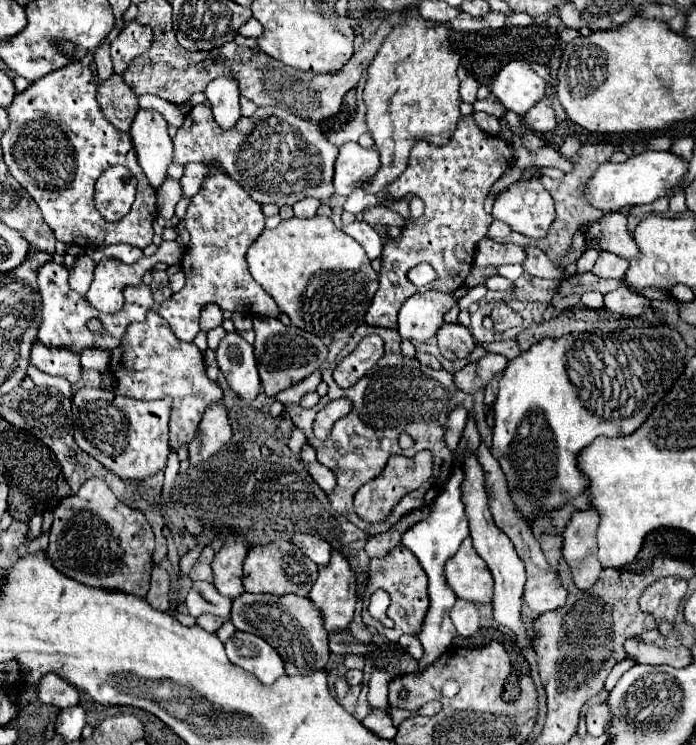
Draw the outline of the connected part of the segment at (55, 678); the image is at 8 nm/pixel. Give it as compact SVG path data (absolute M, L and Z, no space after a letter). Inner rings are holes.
M47 673L39 681L39 699L43 703L65 709L79 703L79 689L73 687L71 683L65 683L63 677L55 673Z

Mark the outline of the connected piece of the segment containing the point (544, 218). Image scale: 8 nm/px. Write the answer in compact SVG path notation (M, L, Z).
M539 177L533 179L521 179L517 183L511 183L507 189L503 189L493 205L493 217L505 221L513 231L533 237L533 239L541 239L547 235L549 225L555 219L555 209L553 209L553 197L547 193L547 189L543 187Z

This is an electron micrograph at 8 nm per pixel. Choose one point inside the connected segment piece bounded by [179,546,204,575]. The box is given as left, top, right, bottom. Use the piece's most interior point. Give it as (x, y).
(188, 560)

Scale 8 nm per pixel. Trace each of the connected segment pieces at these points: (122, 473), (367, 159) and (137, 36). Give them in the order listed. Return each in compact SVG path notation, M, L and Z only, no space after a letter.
M83 387L73 397L73 425L75 425L75 443L95 457L103 467L107 467L111 473L119 475L121 479L135 479L143 481L153 477L157 471L161 471L169 457L169 399L161 401L139 401L131 397L117 395L111 389L89 389Z
M345 143L339 147L335 161L333 187L337 195L347 197L361 181L371 181L379 169L379 153L365 149L359 143Z
M135 21L127 23L123 31L111 41L111 61L117 75L123 75L129 63L143 55L151 45L151 27L143 27Z

